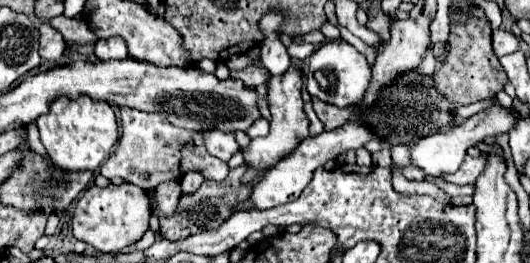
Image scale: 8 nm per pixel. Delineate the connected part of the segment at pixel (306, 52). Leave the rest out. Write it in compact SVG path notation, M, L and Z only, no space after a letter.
M292 43L287 46L287 51L291 58L304 60L315 51L315 46L307 43Z

